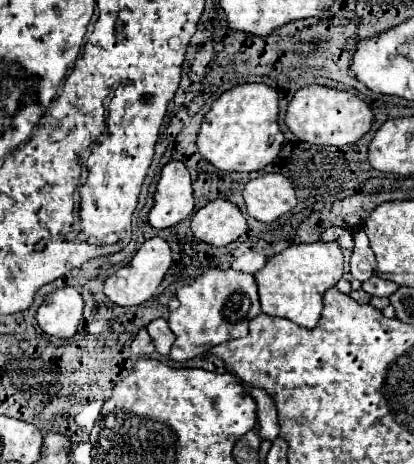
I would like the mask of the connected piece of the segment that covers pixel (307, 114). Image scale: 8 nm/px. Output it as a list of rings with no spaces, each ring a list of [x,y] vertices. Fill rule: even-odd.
[[[308,85],[294,93],[288,103],[284,123],[298,141],[316,145],[350,145],[358,141],[372,127],[370,107],[350,91],[340,91],[324,85]]]

